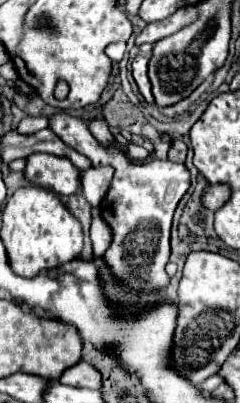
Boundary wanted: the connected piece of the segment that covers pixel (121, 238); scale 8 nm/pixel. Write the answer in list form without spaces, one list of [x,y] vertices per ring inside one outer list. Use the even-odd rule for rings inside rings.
[[[65,112],[49,116],[49,128],[71,148],[81,152],[91,160],[93,166],[113,166],[115,176],[107,196],[101,202],[101,216],[113,232],[113,242],[103,254],[103,262],[109,268],[111,276],[125,284],[137,296],[157,292],[169,286],[169,276],[165,264],[169,262],[169,234],[171,220],[179,200],[191,186],[189,170],[185,164],[175,164],[171,160],[149,160],[133,162],[121,150],[105,150],[97,138],[91,134],[85,120],[75,118]],[[153,254],[157,256],[153,260]]]

